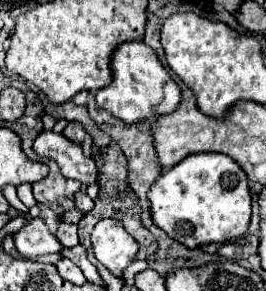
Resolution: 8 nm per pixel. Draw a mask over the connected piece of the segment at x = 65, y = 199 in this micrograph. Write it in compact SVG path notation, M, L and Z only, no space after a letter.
M41 159L45 165L49 165L49 175L37 183L33 183L33 195L39 203L49 205L57 215L61 215L61 211L65 209L73 209L73 195L75 191L81 189L79 181L73 179L65 179L57 167L55 161L51 159Z

